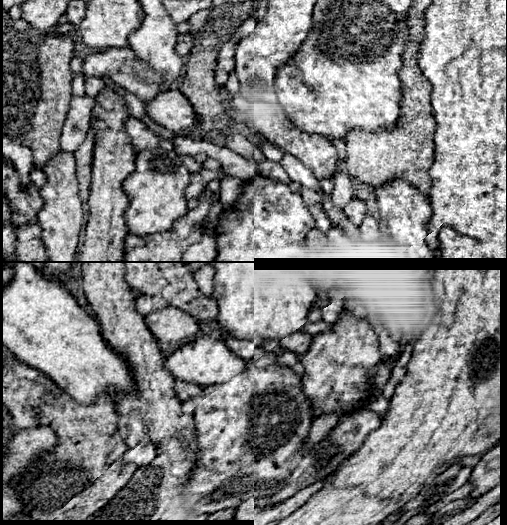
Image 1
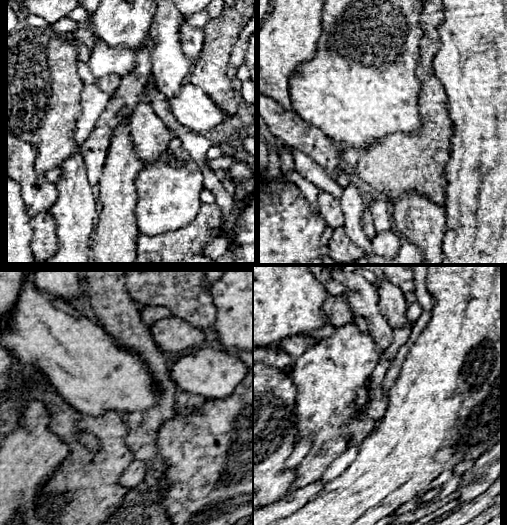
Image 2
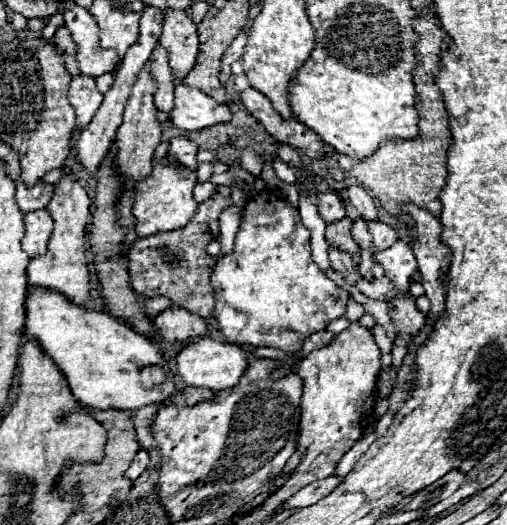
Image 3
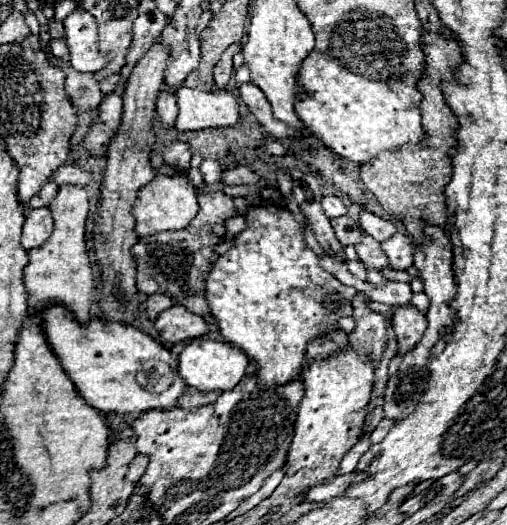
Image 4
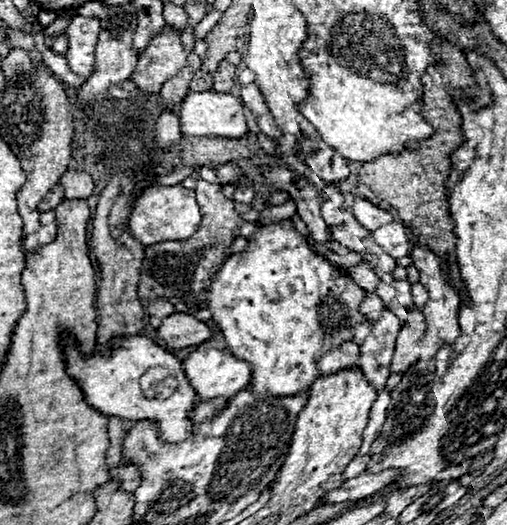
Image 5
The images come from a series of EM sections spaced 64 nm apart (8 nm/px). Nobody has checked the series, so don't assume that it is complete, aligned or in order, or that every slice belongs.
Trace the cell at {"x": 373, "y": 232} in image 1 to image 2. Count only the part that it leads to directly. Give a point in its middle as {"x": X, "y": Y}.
{"x": 382, "y": 221}

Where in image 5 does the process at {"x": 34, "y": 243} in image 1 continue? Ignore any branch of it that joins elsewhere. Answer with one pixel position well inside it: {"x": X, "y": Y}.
{"x": 47, "y": 232}

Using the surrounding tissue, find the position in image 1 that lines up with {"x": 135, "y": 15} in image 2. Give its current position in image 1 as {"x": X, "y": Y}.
{"x": 124, "y": 20}

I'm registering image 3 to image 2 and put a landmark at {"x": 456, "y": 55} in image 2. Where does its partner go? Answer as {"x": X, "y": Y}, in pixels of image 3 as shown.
{"x": 450, "y": 55}

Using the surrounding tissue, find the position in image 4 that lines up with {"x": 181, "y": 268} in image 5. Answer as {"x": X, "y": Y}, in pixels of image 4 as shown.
{"x": 179, "y": 262}

